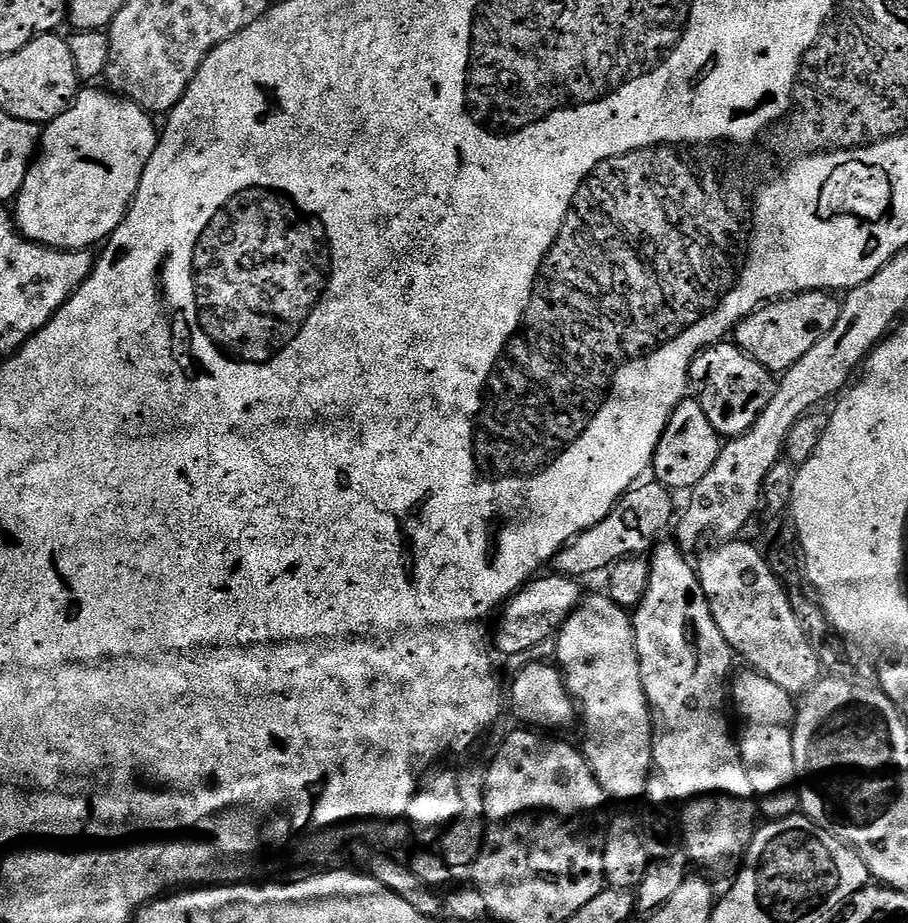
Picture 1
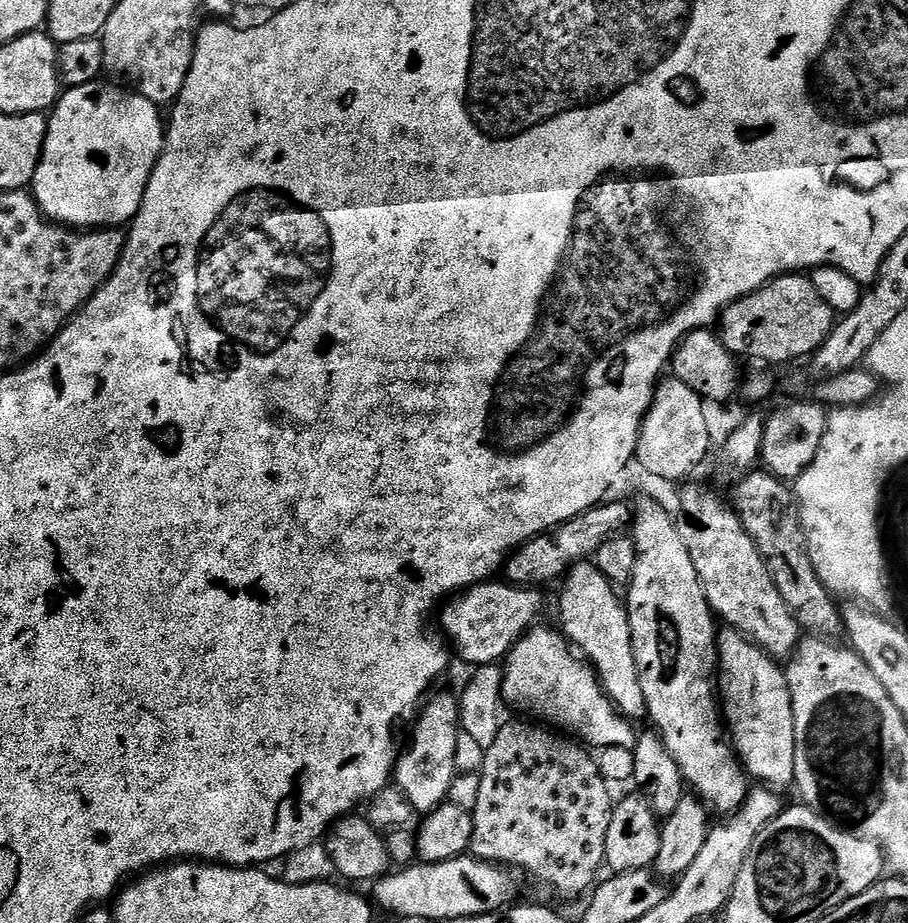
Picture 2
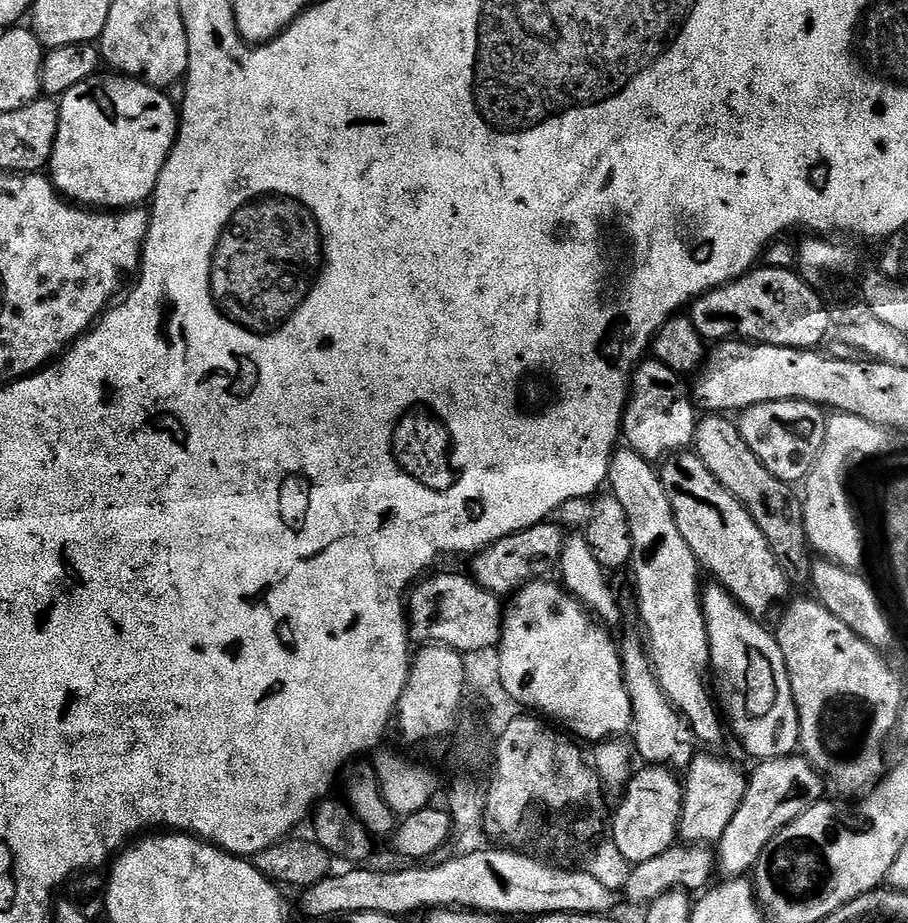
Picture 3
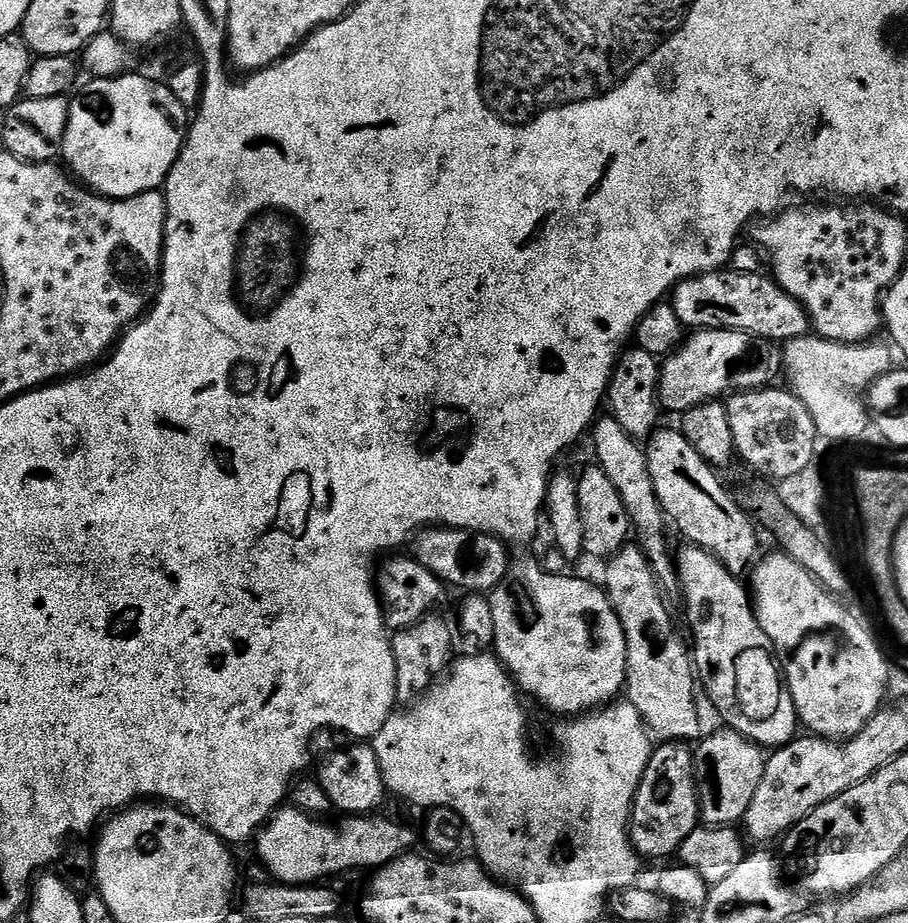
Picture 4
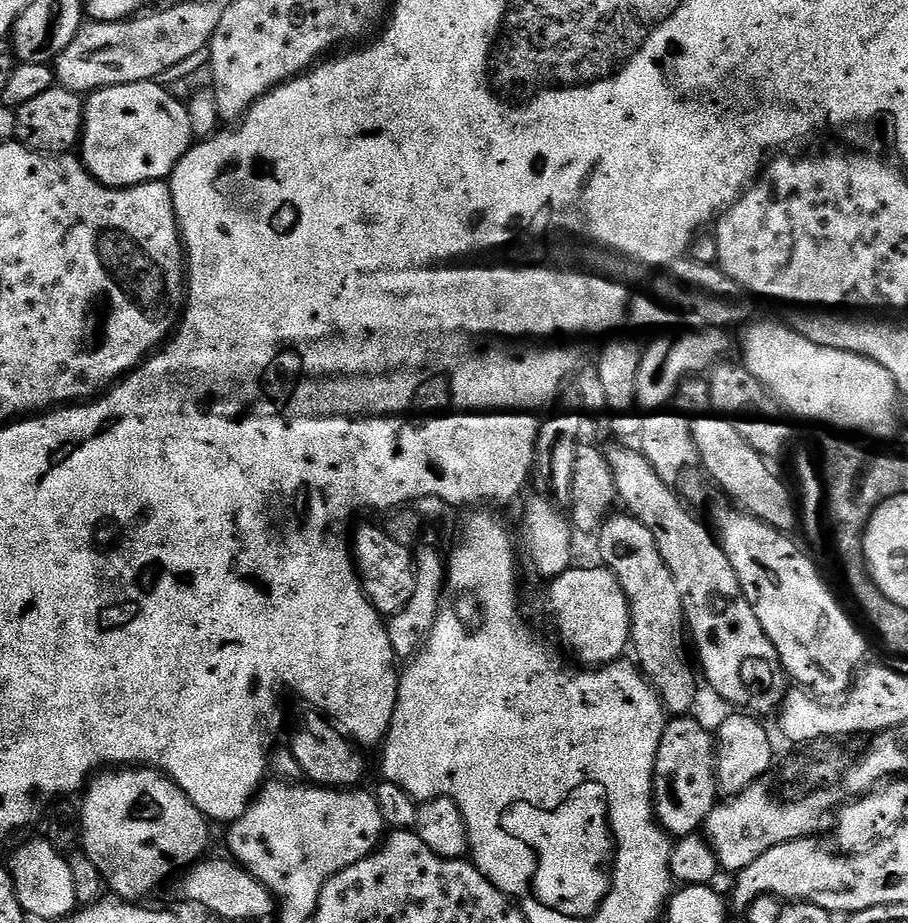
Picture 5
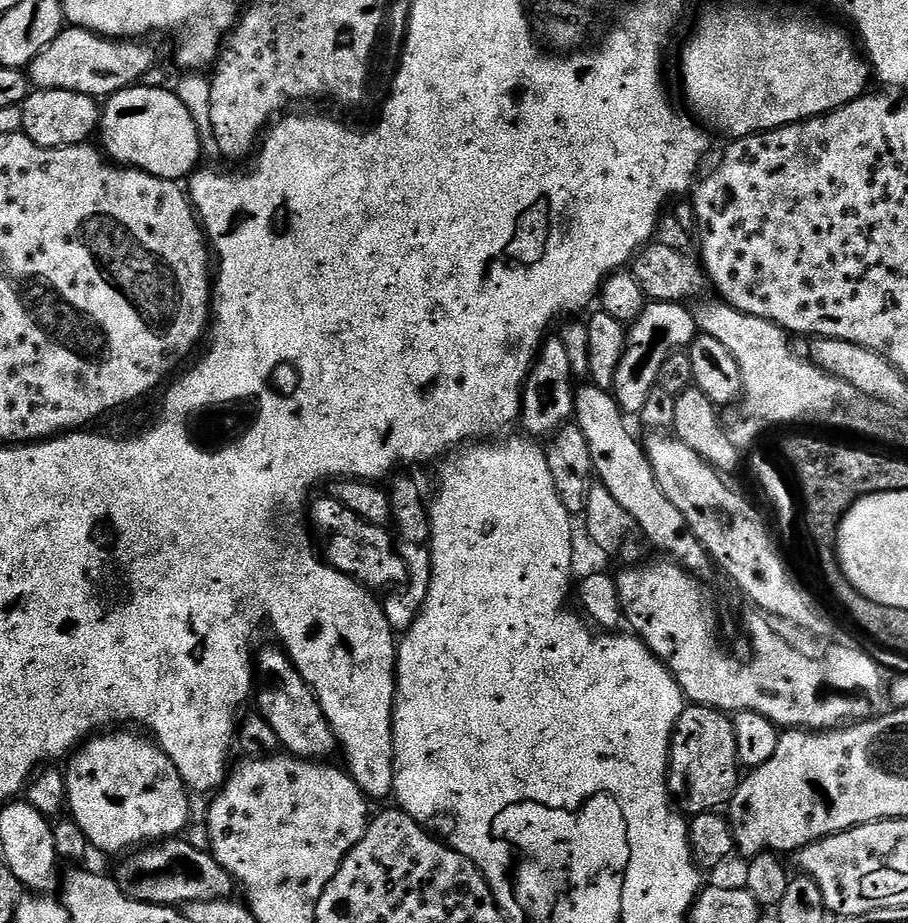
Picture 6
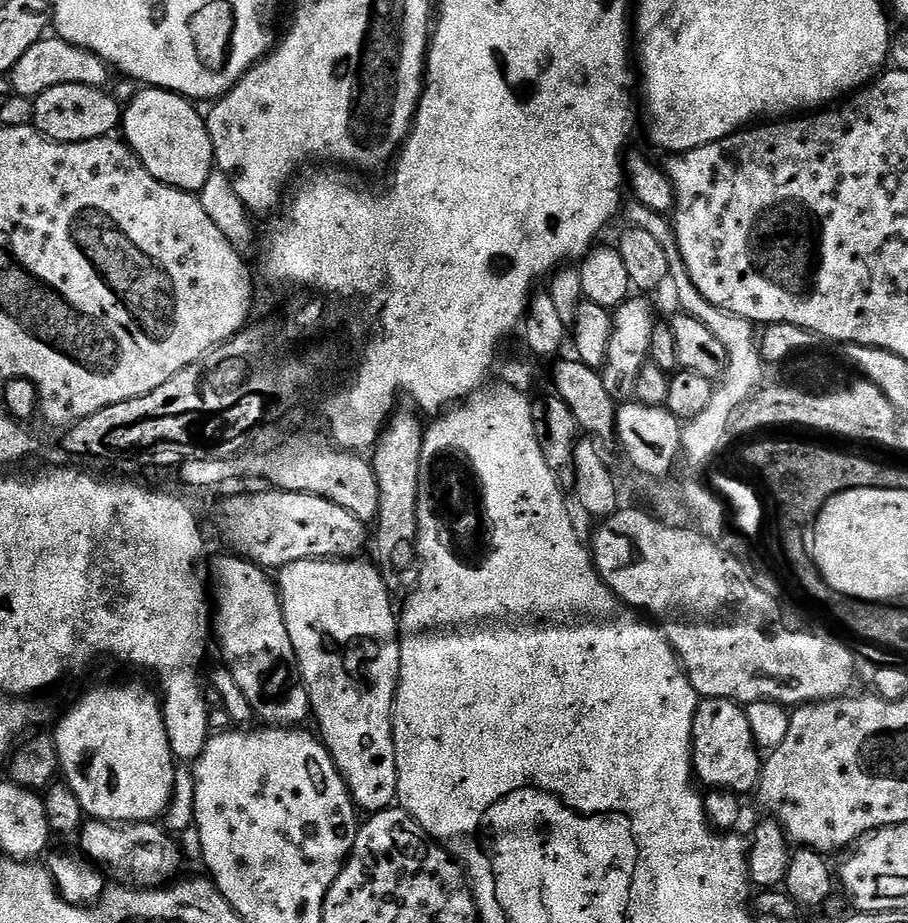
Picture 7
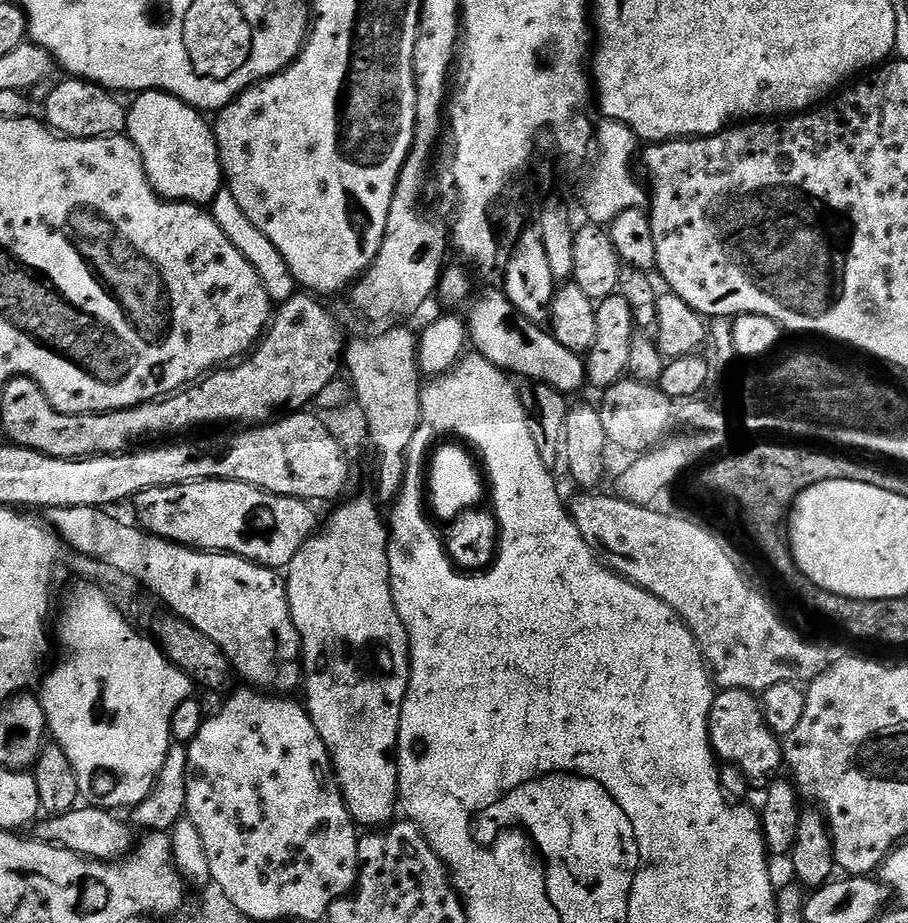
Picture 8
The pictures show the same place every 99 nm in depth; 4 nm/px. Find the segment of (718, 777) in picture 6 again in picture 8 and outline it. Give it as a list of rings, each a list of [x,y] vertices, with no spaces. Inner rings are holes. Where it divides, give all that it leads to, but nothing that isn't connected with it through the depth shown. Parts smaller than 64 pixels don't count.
[[[741,688],[717,691],[708,715],[708,737],[717,757],[724,764],[736,766],[753,785],[771,781],[784,764],[781,737],[766,722],[759,699]]]

